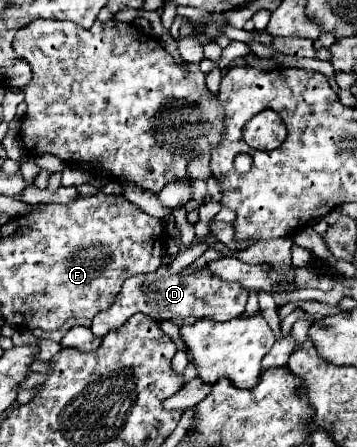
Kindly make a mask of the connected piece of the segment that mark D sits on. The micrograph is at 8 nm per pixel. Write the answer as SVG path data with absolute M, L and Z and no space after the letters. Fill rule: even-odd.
M161 265L155 273L145 273L145 275L135 275L129 277L123 283L123 289L111 309L107 313L99 313L93 319L91 331L97 337L107 335L107 331L121 327L133 313L153 313L153 321L173 321L175 323L193 323L203 317L211 317L215 321L229 321L233 317L239 317L245 311L247 303L247 289L243 289L239 283L227 283L215 273L211 273L207 267L201 267L193 273L171 273L169 265Z

